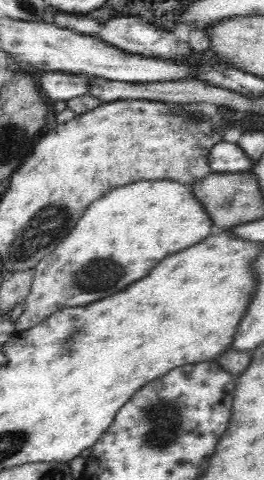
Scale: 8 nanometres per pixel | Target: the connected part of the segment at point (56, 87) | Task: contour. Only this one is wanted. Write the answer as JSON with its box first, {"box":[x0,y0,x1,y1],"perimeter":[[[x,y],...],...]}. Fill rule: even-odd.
{"box":[40,72,89,101],"perimeter":[[[45,72],[40,79],[42,93],[56,101],[70,101],[89,93],[89,76],[64,72]]]}

